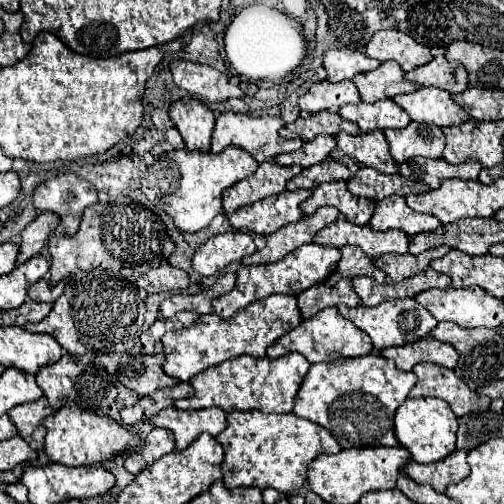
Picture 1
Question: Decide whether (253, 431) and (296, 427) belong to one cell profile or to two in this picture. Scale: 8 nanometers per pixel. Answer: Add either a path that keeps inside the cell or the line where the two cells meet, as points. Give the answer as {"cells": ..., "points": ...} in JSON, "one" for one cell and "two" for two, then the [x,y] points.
{"cells":"one","points":[[274,429]]}

